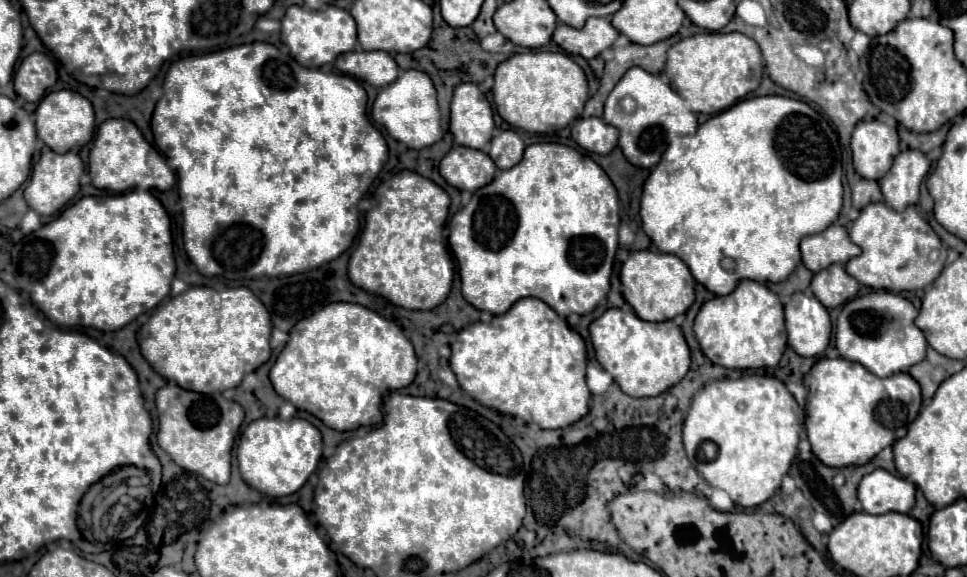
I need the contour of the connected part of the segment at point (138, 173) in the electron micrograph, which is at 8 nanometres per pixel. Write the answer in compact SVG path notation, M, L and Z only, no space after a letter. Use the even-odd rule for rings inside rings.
M110 118L100 124L94 146L90 150L88 174L96 188L110 192L126 192L130 188L170 190L176 182L176 176L168 168L164 156L152 144L146 142L134 122L124 118Z

